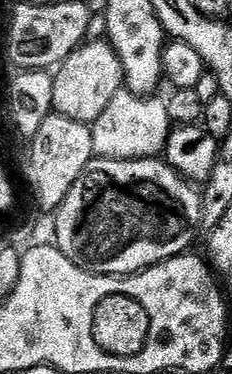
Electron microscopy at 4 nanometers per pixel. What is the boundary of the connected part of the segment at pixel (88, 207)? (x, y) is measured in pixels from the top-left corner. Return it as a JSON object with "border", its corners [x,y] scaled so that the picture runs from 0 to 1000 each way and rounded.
{"border":[[[409,417],[345,460],[310,513],[228,575],[241,594],[250,668],[349,722],[401,733],[539,738],[599,733],[642,711],[685,711],[707,695],[797,679],[823,666],[836,634],[871,599],[871,508],[806,487],[763,455],[694,420],[603,428],[466,428]]]}

